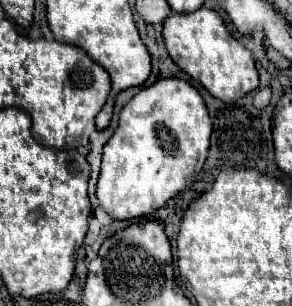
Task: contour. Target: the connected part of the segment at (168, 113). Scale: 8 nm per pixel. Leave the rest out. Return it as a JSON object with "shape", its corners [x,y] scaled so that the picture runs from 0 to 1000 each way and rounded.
{"shape":[[[555,255],[486,288],[411,366],[411,405],[356,477],[336,660],[397,719],[459,719],[555,680],[685,562],[719,471],[726,392],[699,320],[637,261]]]}

